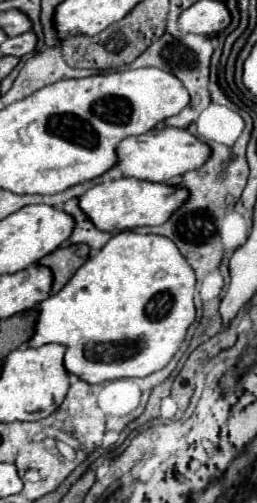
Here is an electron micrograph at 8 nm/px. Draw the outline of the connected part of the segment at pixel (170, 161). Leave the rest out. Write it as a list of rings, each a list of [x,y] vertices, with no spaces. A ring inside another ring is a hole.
[[[162,128],[162,130],[150,130],[140,136],[128,136],[116,146],[116,168],[122,172],[122,176],[144,180],[144,182],[162,182],[177,185],[181,182],[184,172],[200,168],[208,158],[212,150],[196,140],[190,132],[180,128]]]

